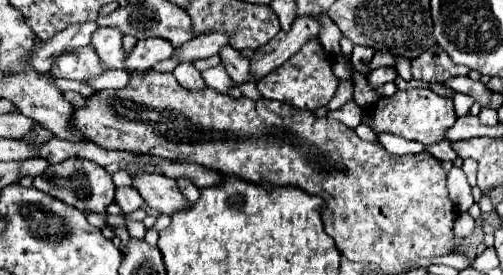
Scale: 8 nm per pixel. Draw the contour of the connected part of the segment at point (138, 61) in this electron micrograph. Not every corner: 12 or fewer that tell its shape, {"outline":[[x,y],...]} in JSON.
{"outline":[[163,38],[137,42],[125,58],[131,70],[147,70],[175,56]]}

